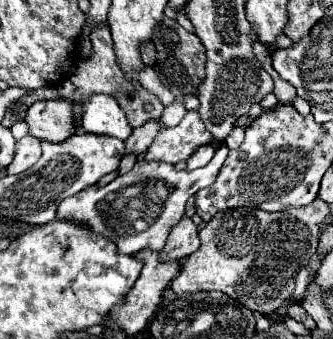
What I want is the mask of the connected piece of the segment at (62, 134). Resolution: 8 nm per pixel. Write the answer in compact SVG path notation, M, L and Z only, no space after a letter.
M65 98L35 102L27 110L25 122L29 124L31 136L47 142L63 142L77 132L73 104Z

